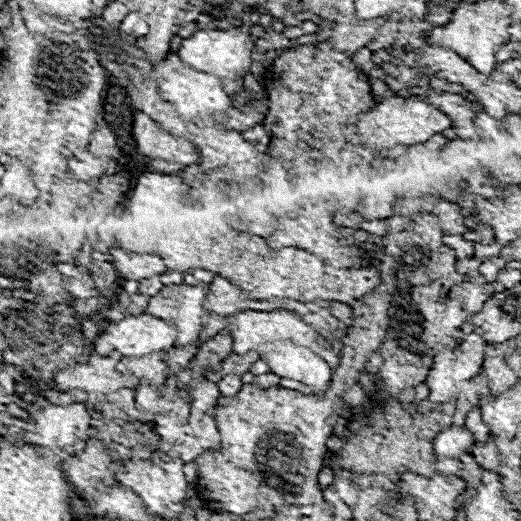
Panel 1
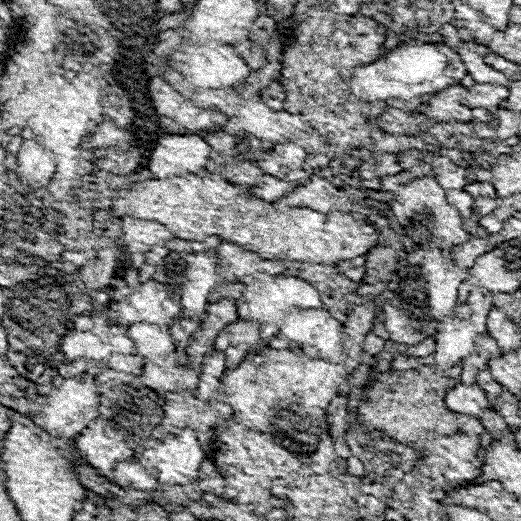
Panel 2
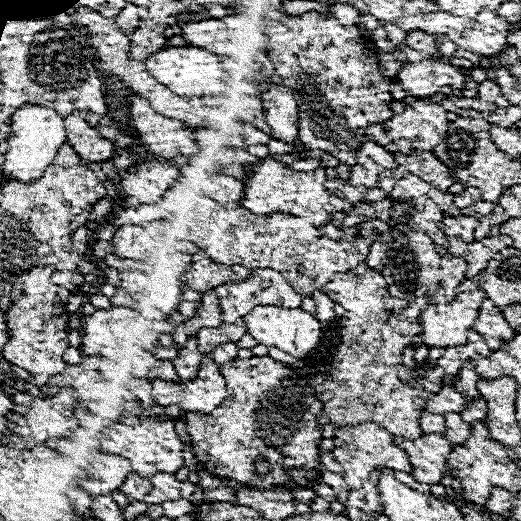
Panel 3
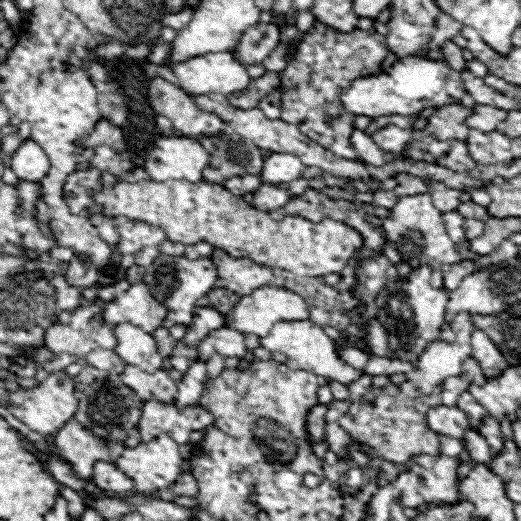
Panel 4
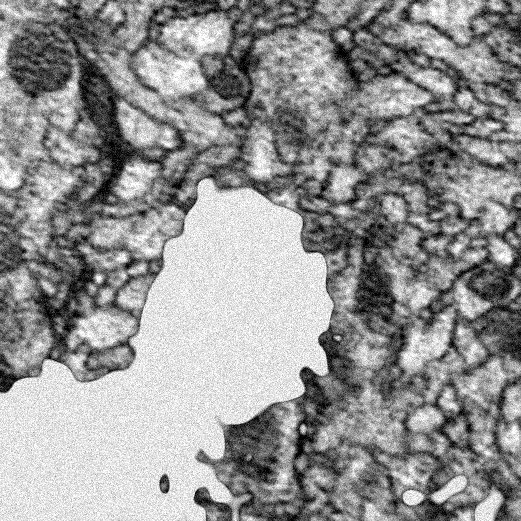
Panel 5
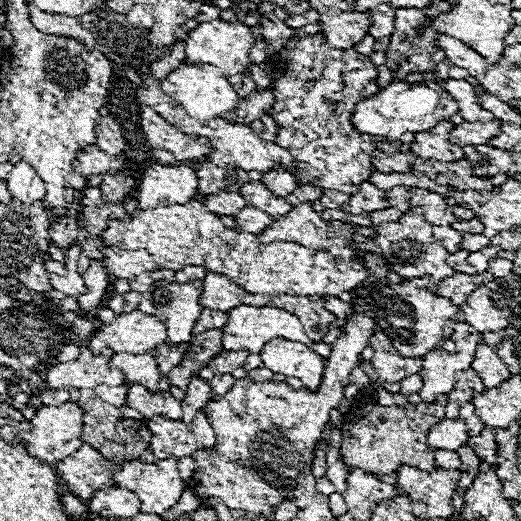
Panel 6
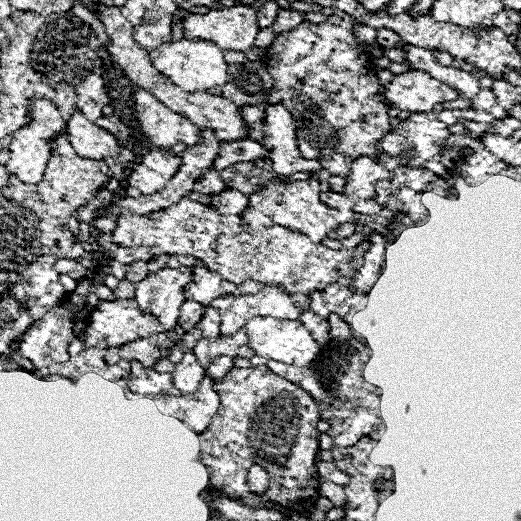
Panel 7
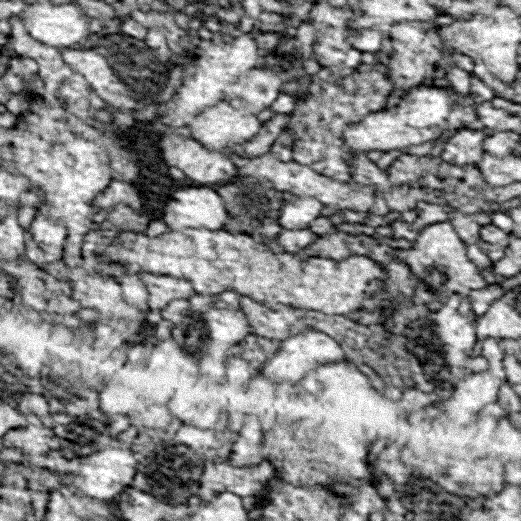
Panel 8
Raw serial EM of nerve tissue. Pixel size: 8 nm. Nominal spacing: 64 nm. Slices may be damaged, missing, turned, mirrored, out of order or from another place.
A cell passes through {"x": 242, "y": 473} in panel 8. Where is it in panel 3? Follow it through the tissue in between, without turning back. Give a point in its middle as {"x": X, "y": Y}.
{"x": 204, "y": 395}

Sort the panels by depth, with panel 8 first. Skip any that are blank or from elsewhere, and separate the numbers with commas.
8, 4, 2, 6, 1, 5, 7, 3

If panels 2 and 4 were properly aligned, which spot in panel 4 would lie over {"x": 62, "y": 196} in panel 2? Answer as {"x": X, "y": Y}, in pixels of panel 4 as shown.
{"x": 56, "y": 190}

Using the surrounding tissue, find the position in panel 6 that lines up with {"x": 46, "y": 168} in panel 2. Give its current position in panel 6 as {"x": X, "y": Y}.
{"x": 35, "y": 196}

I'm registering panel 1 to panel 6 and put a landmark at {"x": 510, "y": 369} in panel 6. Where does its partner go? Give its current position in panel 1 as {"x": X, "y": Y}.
{"x": 518, "y": 381}

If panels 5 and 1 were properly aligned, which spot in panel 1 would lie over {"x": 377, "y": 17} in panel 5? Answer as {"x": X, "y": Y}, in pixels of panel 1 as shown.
{"x": 399, "y": 40}

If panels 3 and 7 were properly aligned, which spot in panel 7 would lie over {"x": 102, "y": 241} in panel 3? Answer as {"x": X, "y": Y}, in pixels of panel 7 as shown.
{"x": 106, "y": 231}

